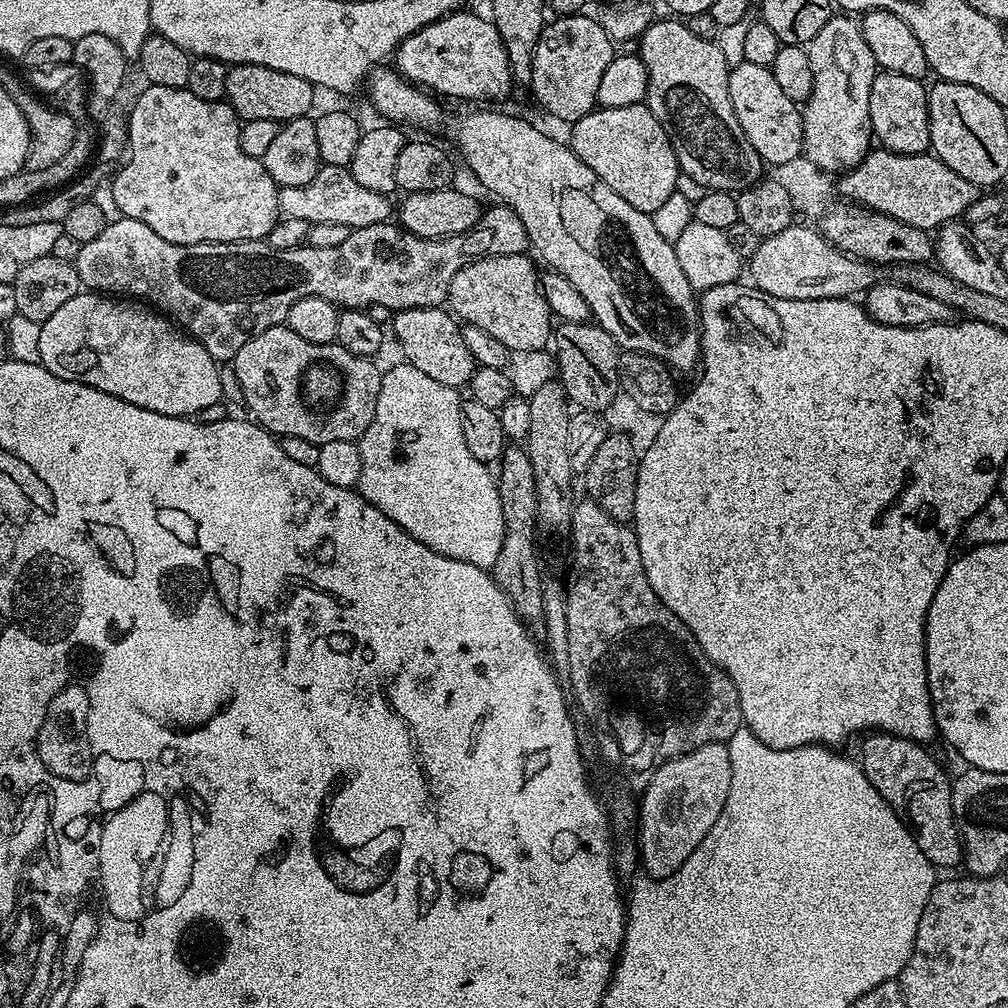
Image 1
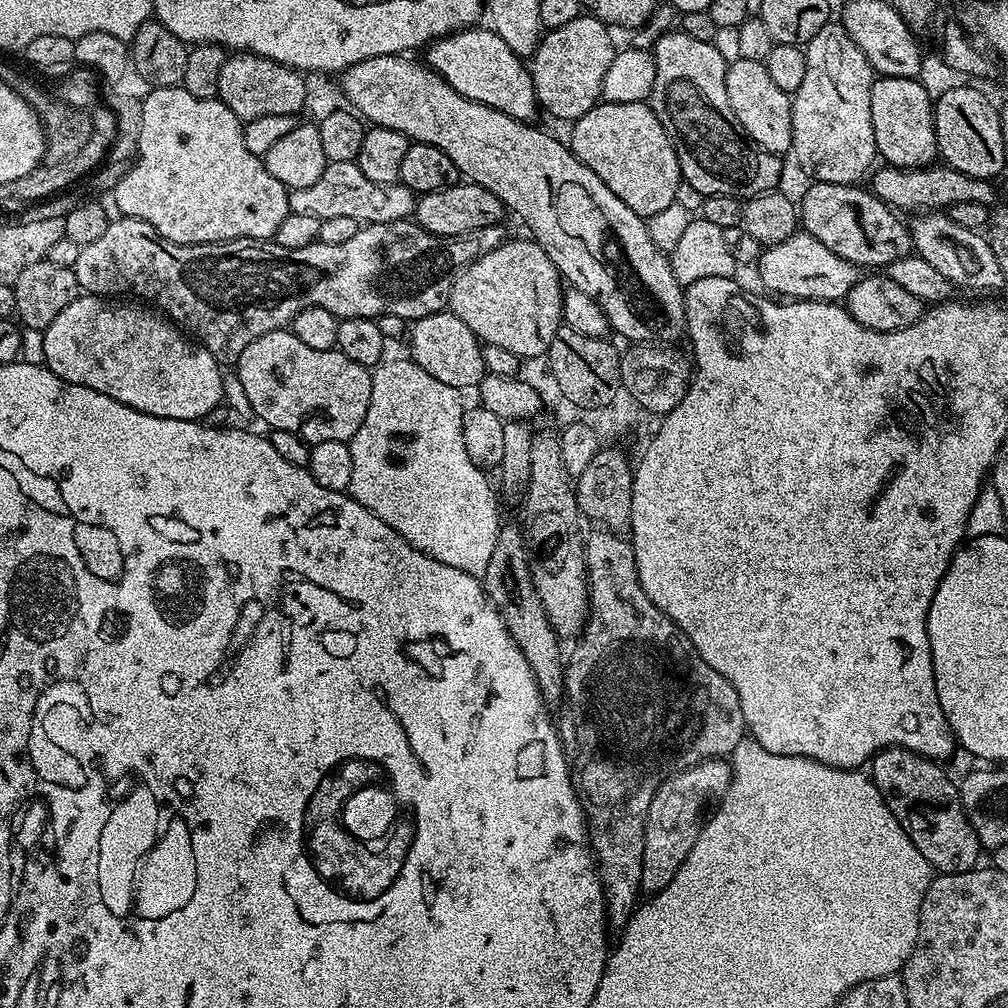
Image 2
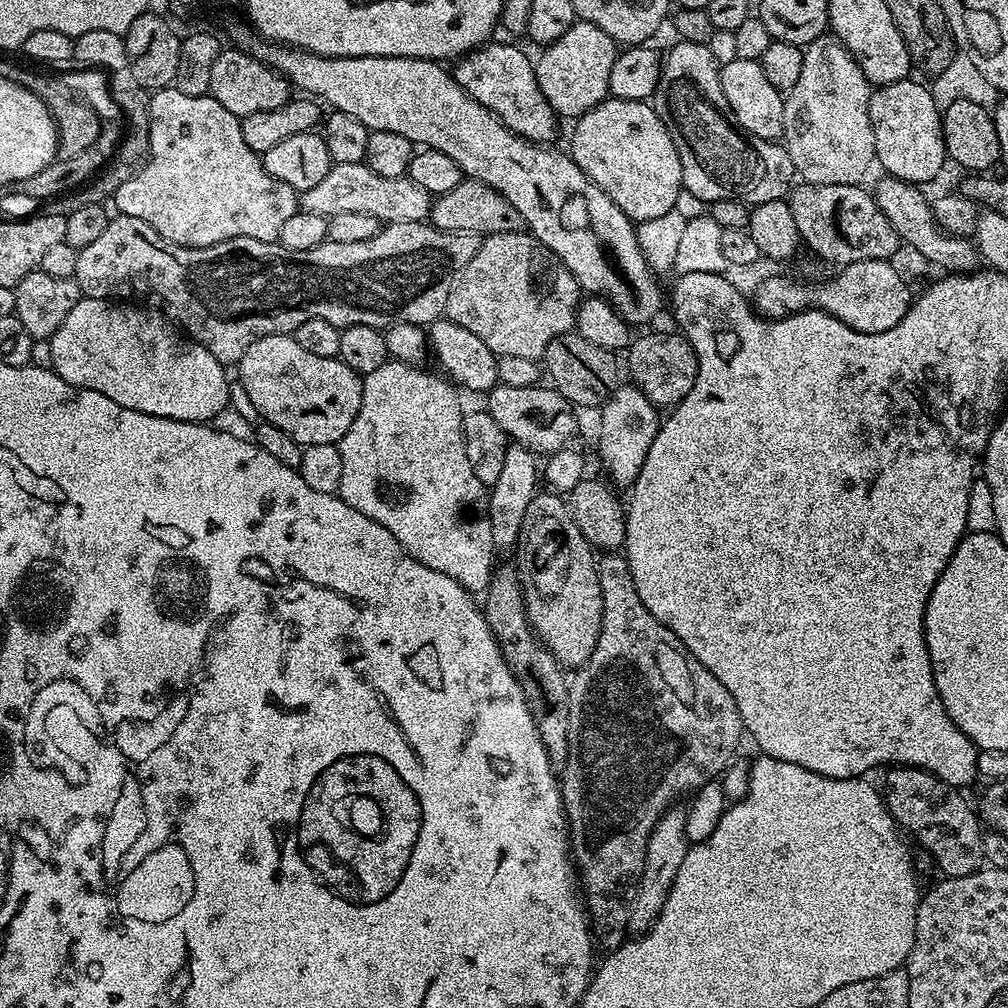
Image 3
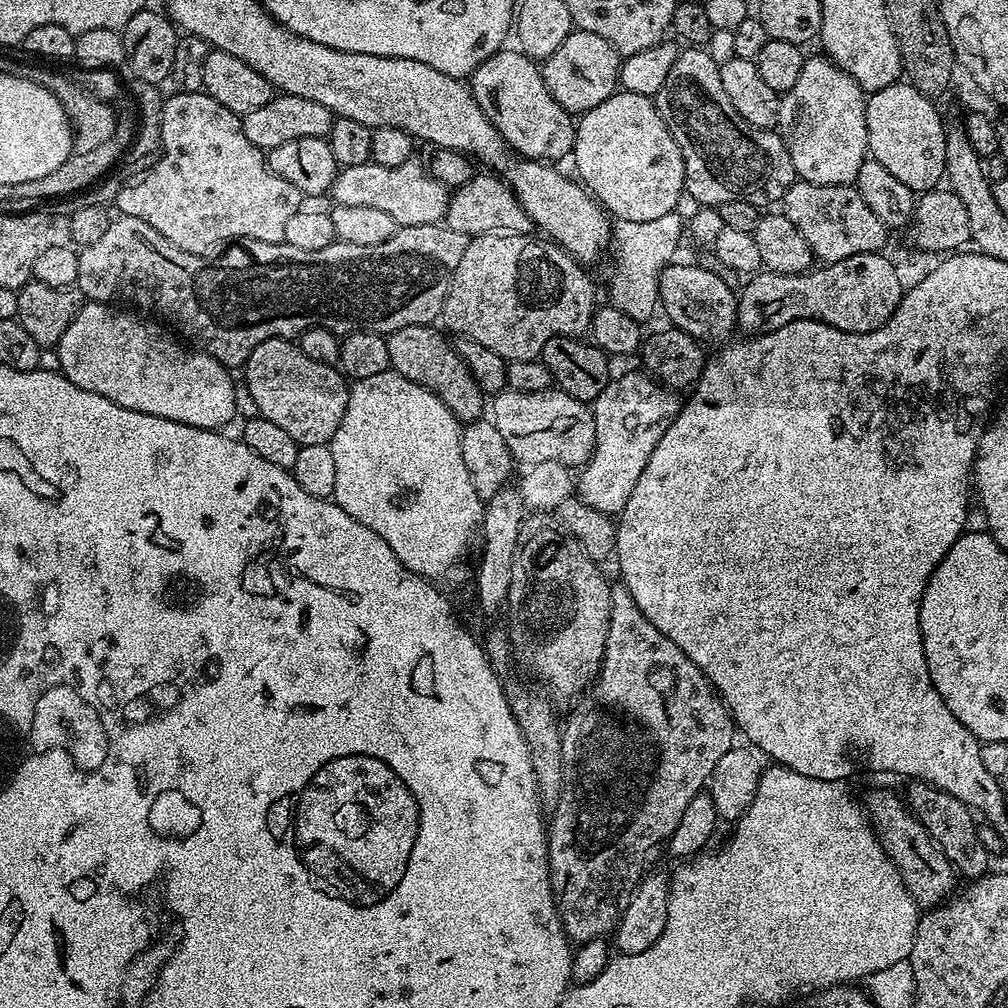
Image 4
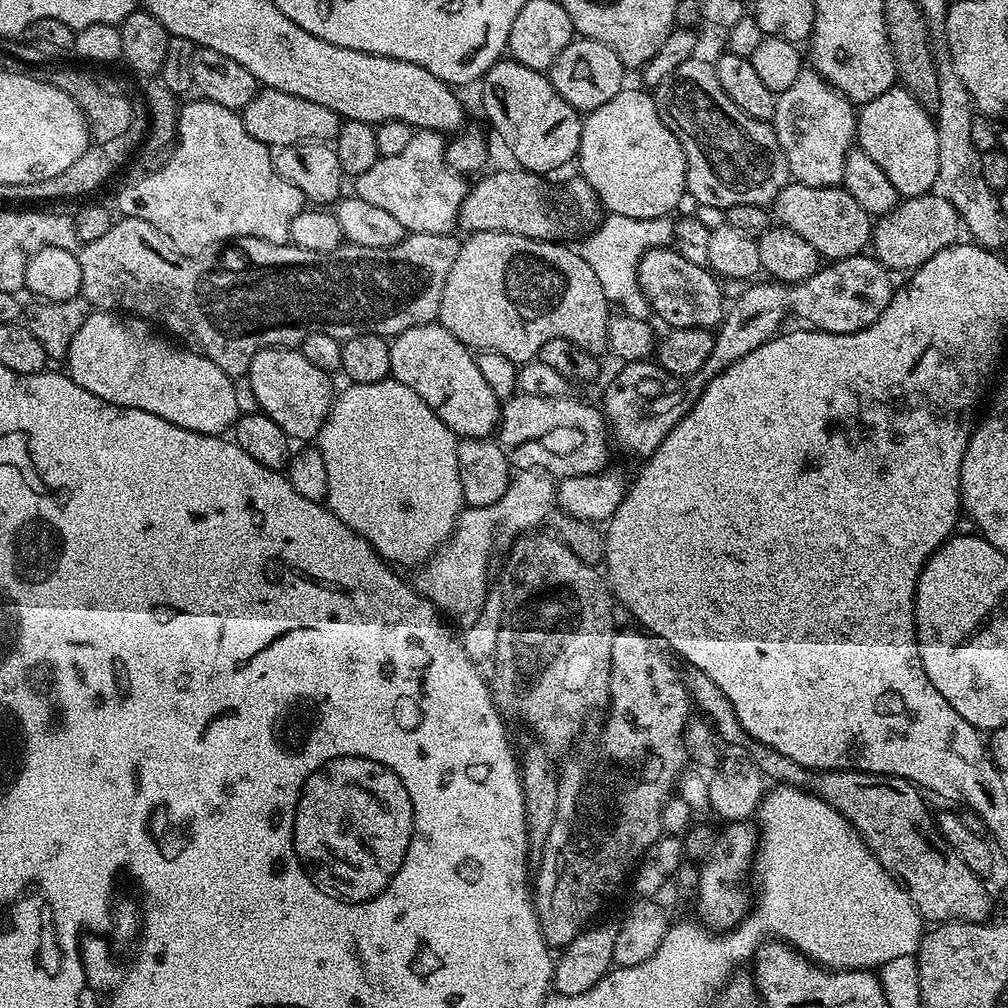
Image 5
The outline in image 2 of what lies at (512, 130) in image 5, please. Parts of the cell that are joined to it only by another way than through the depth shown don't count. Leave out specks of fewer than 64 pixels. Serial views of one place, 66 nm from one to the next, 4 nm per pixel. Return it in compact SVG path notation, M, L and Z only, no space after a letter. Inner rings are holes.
M473 26L460 32L450 32L427 45L426 64L433 72L438 72L458 94L470 98L479 104L490 106L515 120L535 121L538 105L531 71L521 57L515 56L498 38L491 27Z

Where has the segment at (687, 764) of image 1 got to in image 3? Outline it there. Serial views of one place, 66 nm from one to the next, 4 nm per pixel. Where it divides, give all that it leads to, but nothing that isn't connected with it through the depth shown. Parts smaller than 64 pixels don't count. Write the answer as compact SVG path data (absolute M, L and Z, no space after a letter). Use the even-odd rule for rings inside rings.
M673 806L660 815L660 821L650 834L650 842L646 846L646 866L642 870L642 878L638 882L638 890L630 910L629 933L647 932L664 908L666 898L670 894L670 886L674 886L674 878L678 874L678 866L682 866L682 858L686 858L690 847L690 841L684 833L686 816L687 811L683 807Z

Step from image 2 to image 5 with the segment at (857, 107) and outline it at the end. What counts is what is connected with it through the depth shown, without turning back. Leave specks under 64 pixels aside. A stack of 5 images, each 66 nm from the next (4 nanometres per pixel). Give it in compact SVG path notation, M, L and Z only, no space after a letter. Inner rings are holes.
M801 70L798 79L794 81L794 86L777 95L776 112L772 115L770 123L776 129L776 137L782 146L782 154L786 154L788 171L795 183L819 188L834 188L842 185L848 152L854 148L856 139L857 115L857 109L852 101L832 88L814 70Z

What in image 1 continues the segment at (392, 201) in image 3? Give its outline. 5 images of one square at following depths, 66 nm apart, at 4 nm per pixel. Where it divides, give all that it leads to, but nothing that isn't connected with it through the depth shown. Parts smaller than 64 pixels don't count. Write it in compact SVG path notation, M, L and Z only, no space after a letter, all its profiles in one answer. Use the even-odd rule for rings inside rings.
M325 164L306 182L306 186L286 186L280 189L280 215L290 218L302 218L307 224L321 224L322 222L334 222L338 226L353 228L365 228L375 224L383 224L393 215L394 204L383 192L366 190L352 176L347 168L330 166Z

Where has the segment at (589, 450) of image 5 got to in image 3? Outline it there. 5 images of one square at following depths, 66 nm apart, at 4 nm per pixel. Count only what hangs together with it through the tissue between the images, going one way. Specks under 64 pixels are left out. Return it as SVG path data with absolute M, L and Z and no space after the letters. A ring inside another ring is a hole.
M497 383L491 392L487 393L486 410L502 426L509 441L521 444L534 454L551 454L565 447L572 435L578 432L578 423L573 412L573 405L560 397L559 392L551 386L533 386L519 388Z

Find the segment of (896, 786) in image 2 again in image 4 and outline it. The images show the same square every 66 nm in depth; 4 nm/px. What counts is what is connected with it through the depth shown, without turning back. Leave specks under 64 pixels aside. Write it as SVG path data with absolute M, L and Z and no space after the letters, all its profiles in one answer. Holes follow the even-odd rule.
M912 782L907 785L906 803L912 813L926 826L932 840L946 854L946 858L961 877L979 878L989 871L987 852L978 840L978 820L973 809L962 803L958 798L938 790L933 784Z

